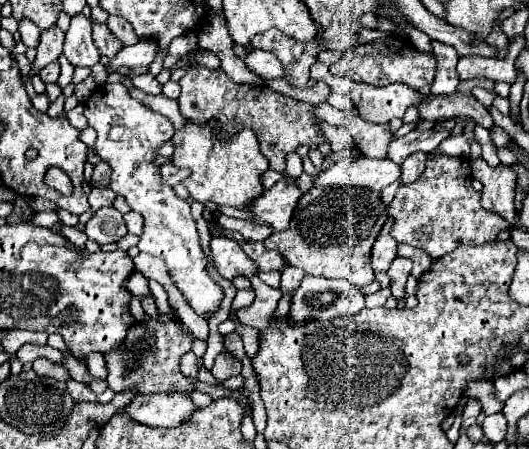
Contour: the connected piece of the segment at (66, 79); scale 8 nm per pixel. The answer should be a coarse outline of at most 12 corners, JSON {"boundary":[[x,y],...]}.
{"boundary":[[61,54],[58,58],[61,76],[59,88],[65,88],[73,78],[73,64]]}

